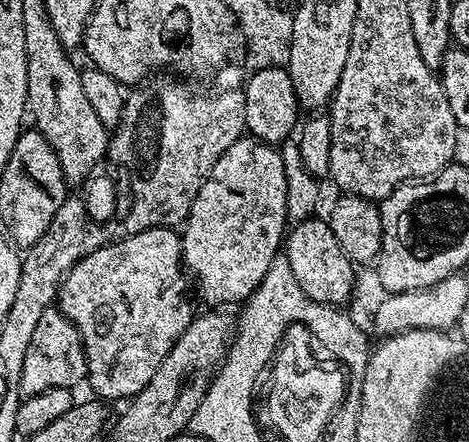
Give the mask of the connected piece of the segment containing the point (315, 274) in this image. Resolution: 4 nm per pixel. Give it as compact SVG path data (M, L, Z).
M312 218L296 223L286 233L285 255L289 266L293 269L293 278L297 278L297 286L301 286L301 290L305 290L305 294L309 294L313 302L343 306L343 303L350 298L351 291L355 288L357 268L351 263L345 250L341 250L326 219Z

